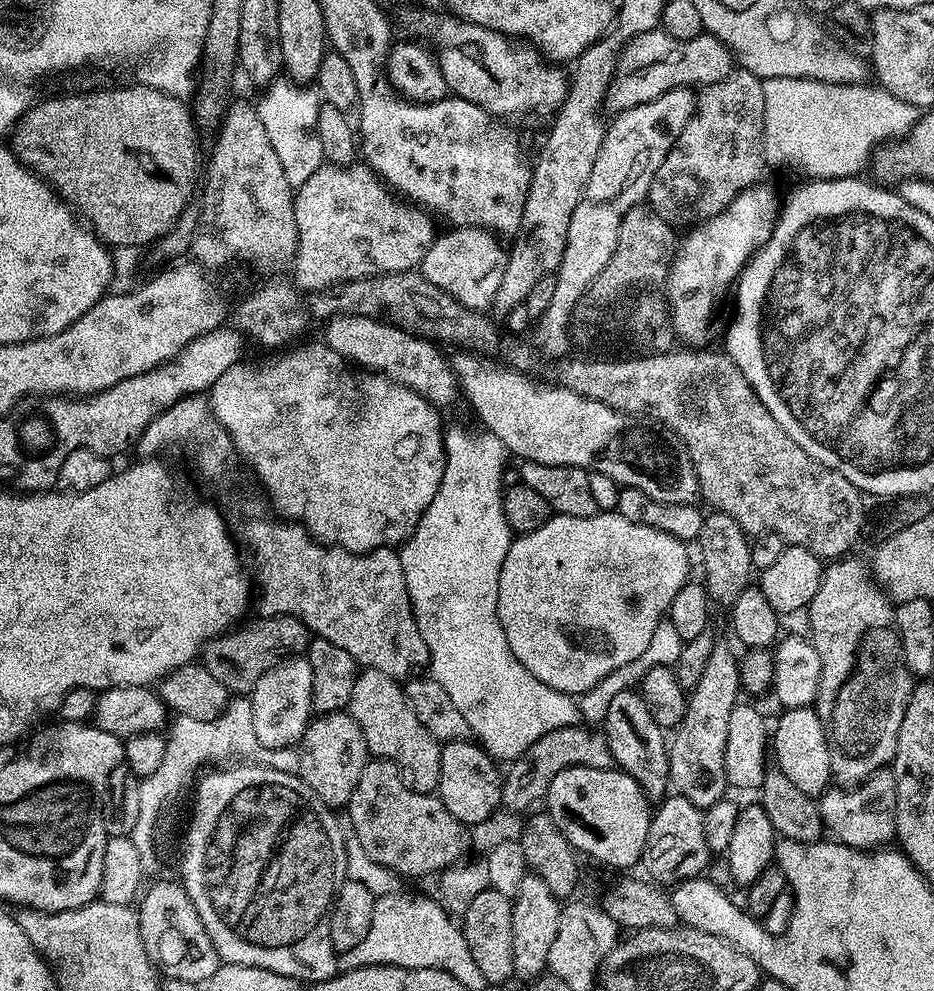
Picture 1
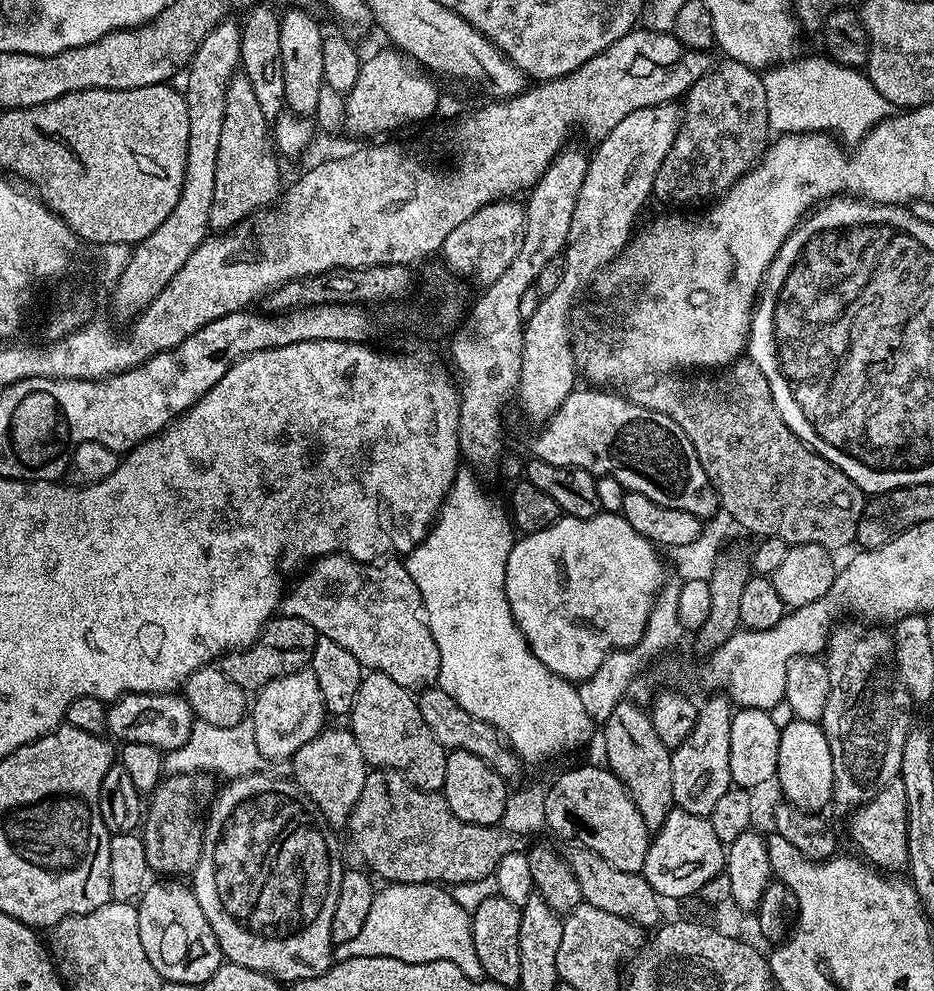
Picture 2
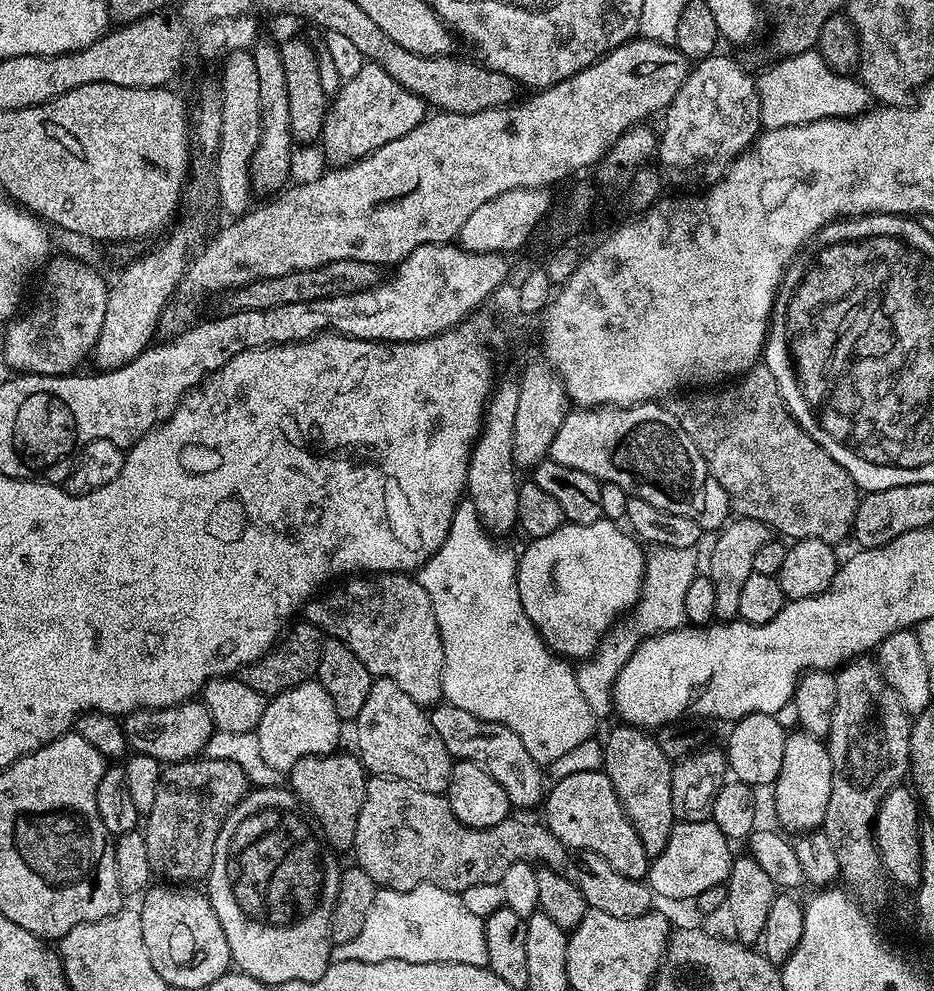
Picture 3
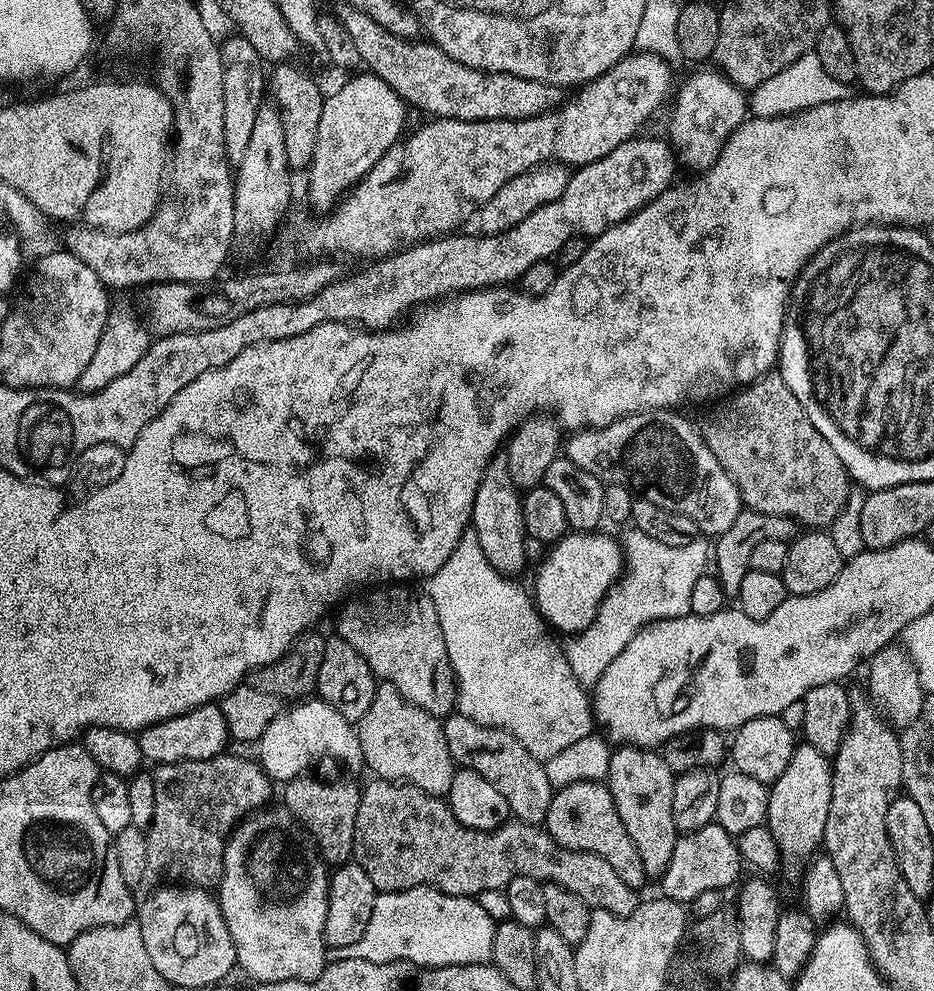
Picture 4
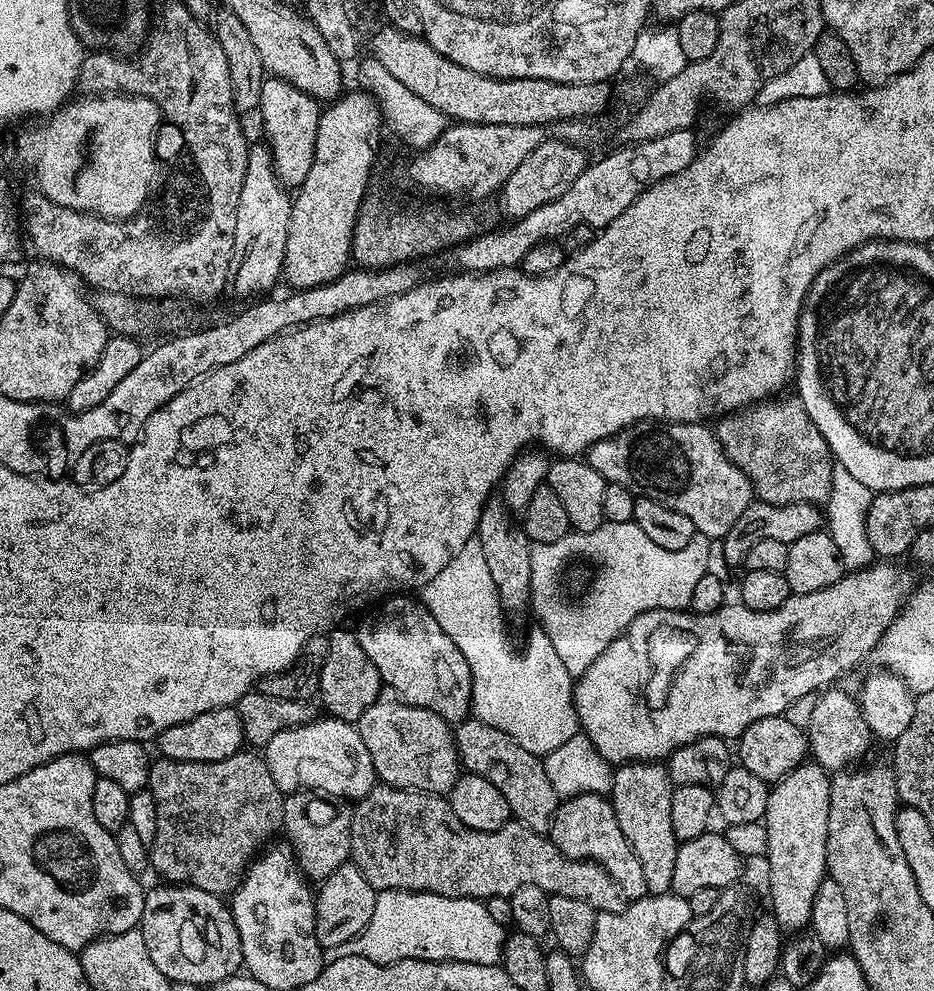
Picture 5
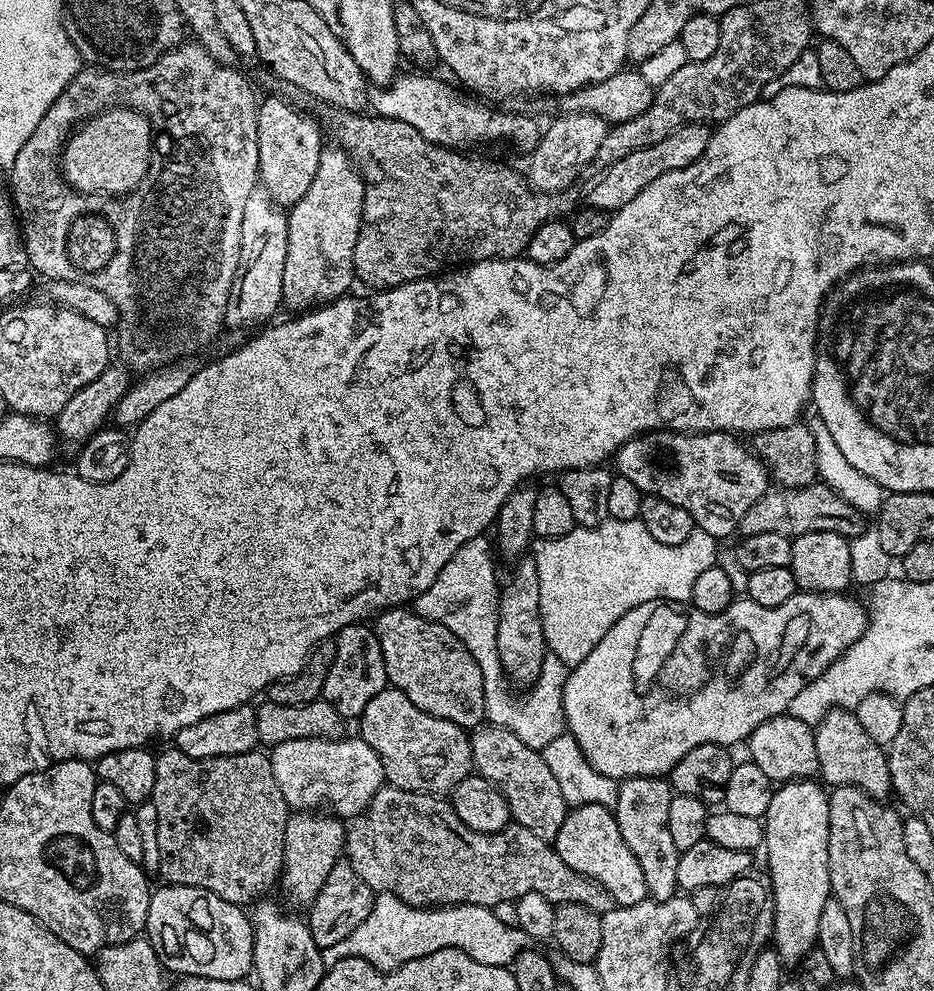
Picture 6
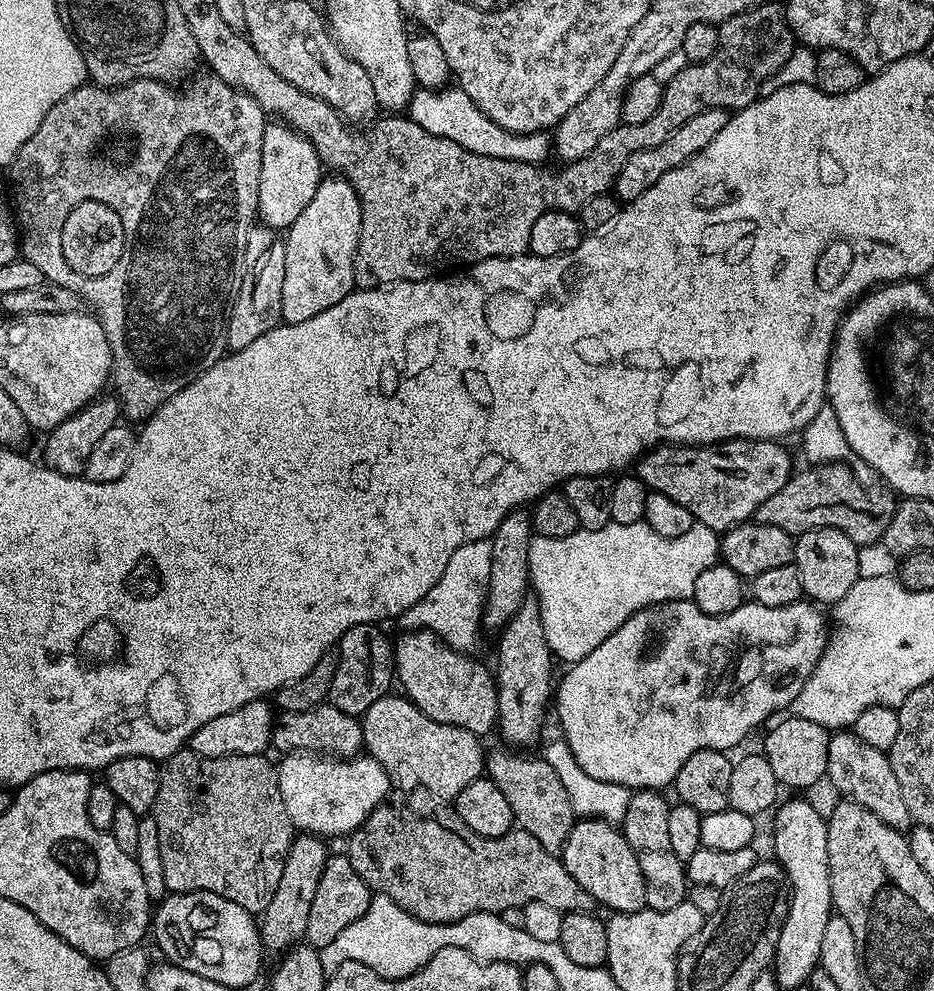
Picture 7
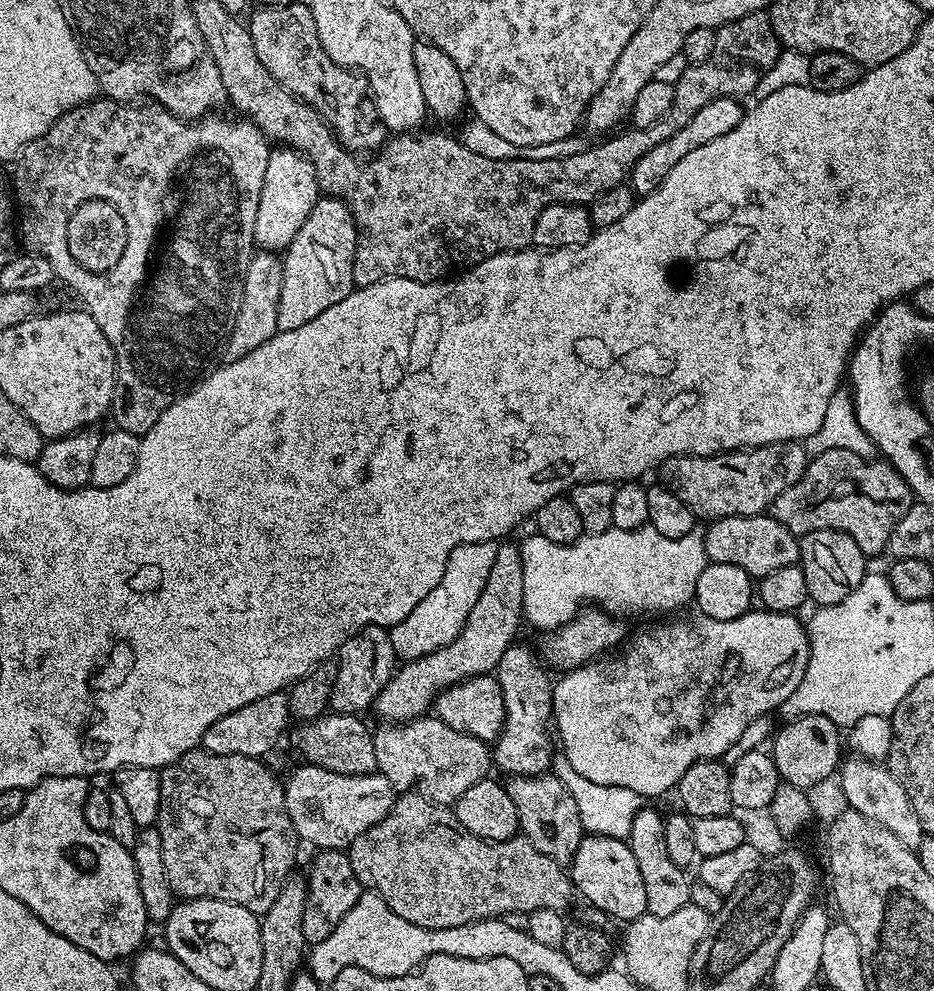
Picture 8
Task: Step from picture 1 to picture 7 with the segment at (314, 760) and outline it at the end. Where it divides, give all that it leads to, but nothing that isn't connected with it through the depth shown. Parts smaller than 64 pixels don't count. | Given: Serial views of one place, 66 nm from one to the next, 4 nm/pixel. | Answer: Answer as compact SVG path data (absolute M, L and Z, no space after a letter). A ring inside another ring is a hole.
M311 834L297 835L286 854L282 878L270 904L259 917L260 942L277 954L283 954L304 940L306 922L310 919L310 905L314 903L314 893L318 891L318 881L322 879L322 870L326 866L330 849L321 837Z

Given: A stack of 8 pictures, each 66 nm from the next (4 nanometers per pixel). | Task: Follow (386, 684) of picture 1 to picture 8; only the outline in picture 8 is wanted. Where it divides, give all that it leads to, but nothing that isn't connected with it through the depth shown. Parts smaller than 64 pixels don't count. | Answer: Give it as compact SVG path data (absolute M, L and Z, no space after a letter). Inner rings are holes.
M425 714L418 720L405 720L403 722L384 722L379 725L373 731L372 738L374 740L374 758L376 759L376 771L380 773L381 776L390 778L392 787L396 789L397 793L403 794L409 789L415 790L422 796L427 796L429 800L435 802L435 804L442 804L445 806L455 805L458 798L462 798L462 794L466 794L466 790L470 790L470 786L474 786L474 782L485 779L489 775L488 771L493 771L494 761L489 748L489 745L483 740L474 738L470 734L462 734L458 730L450 730L450 726L446 726L446 722L436 719L435 715Z

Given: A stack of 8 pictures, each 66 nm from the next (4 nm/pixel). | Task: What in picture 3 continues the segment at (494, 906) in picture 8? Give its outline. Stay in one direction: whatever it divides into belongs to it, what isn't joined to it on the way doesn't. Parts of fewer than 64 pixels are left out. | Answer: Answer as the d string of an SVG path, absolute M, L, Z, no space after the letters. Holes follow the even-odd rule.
M368 776L351 851L356 852L355 863L370 874L374 883L390 890L405 892L429 884L468 894L471 888L499 885L502 874L514 862L526 862L562 872L582 890L589 908L614 914L614 918L638 918L654 908L654 893L644 880L618 874L606 858L593 852L573 855L543 823L527 824L509 818L498 826L471 828L454 814L447 795L427 792L396 776Z

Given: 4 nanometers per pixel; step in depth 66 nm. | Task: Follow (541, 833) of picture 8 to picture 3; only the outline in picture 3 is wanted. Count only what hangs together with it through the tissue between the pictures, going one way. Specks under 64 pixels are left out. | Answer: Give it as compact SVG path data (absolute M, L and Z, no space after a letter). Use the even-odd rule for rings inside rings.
M441 702L428 712L430 722L438 738L442 738L446 750L453 761L465 760L474 762L474 766L482 766L502 790L506 790L506 798L513 809L532 808L541 803L546 795L546 783L542 773L542 765L530 756L518 734L514 734L506 725L494 721L479 720L474 714L459 709L447 702Z

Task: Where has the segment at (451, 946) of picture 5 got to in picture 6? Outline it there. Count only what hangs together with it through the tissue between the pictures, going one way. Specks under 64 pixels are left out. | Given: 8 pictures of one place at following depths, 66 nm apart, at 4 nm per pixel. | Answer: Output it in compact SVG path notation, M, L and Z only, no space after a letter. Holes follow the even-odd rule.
M382 892L373 899L372 909L366 917L366 922L362 922L362 926L358 926L358 930L354 930L354 934L350 934L350 938L342 938L342 942L338 942L338 946L323 949L322 955L325 965L328 966L347 956L357 956L366 962L370 962L381 972L390 972L393 968L402 966L414 958L422 958L426 954L434 954L438 950L457 948L466 954L470 954L470 958L474 958L474 962L482 962L486 966L502 968L511 965L512 959L522 949L529 947L530 941L524 931L513 926L509 921L508 925L506 921L499 920L495 916L496 914L491 908L483 908L473 904L449 904L435 908L415 908L406 902L402 902L402 898L398 898L394 894Z

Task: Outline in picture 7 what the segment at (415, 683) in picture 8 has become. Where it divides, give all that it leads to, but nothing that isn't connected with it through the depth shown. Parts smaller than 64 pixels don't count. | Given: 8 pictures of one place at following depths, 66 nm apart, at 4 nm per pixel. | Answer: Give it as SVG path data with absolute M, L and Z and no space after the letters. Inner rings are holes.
M517 510L508 515L496 527L490 541L490 574L487 599L483 609L482 624L485 629L499 630L508 623L508 619L518 610L518 606L529 595L530 577L528 574L528 551L534 533L527 511Z

